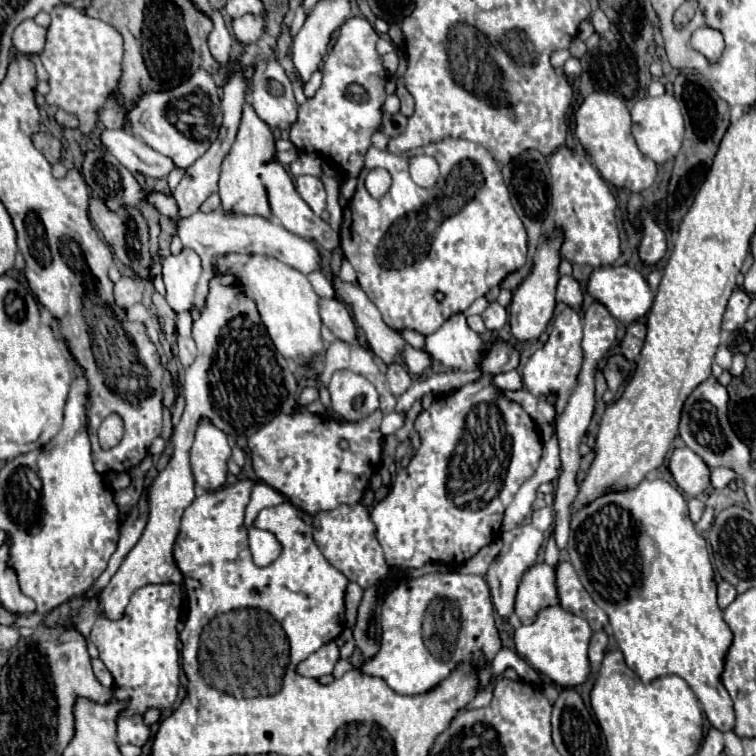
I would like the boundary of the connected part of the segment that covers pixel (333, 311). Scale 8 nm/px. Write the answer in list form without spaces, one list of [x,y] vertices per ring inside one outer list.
[[[321,298],[319,300],[319,316],[323,324],[345,344],[357,346],[357,328],[355,322],[343,302],[337,298]]]

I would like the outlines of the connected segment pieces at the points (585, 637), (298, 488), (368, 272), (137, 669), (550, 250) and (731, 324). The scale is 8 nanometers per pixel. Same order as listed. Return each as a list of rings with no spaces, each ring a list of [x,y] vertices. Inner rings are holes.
[[[561,606],[543,608],[531,624],[523,624],[515,630],[513,642],[519,656],[527,660],[535,670],[543,672],[556,686],[577,686],[583,684],[591,672],[587,648],[591,640],[591,628],[585,618],[565,612]]]
[[[311,412],[275,416],[249,438],[247,446],[251,450],[255,474],[259,480],[281,492],[291,504],[309,514],[331,510],[341,504],[357,504],[363,496],[367,480],[371,478],[371,466],[375,470],[375,464],[381,458],[381,442],[377,446],[377,458],[371,460],[371,456],[341,450],[339,440],[345,438],[341,430],[341,420],[321,418]]]
[[[443,138],[443,140],[439,140],[439,142],[429,142],[429,144],[425,144],[425,146],[417,146],[417,148],[420,147],[424,149],[422,153],[421,150],[415,150],[415,152],[396,155],[390,153],[391,150],[389,150],[389,146],[387,146],[388,152],[387,150],[379,150],[371,146],[365,154],[365,165],[357,179],[355,196],[351,198],[351,202],[349,202],[347,210],[345,210],[345,218],[349,218],[349,222],[347,222],[347,224],[349,224],[349,236],[351,236],[353,250],[355,250],[355,252],[349,252],[349,254],[347,254],[347,256],[351,256],[351,258],[347,258],[347,260],[353,264],[353,268],[355,268],[355,272],[357,272],[357,280],[359,280],[361,290],[363,290],[363,292],[369,296],[369,300],[379,308],[379,312],[381,312],[381,316],[383,316],[383,320],[385,320],[385,324],[387,324],[389,328],[393,328],[393,330],[397,330],[397,332],[401,332],[401,330],[405,330],[405,328],[411,328],[411,330],[427,336],[427,334],[435,332],[449,316],[453,316],[453,314],[457,314],[457,312],[465,312],[465,310],[473,304],[475,298],[485,296],[493,286],[501,284],[511,272],[519,270],[519,268],[525,264],[525,260],[527,260],[527,234],[525,234],[525,226],[523,226],[521,218],[519,218],[519,216],[515,214],[515,210],[513,210],[511,192],[509,192],[509,188],[507,188],[507,185],[503,182],[501,170],[499,170],[499,166],[497,166],[497,162],[493,160],[493,156],[491,156],[483,146],[473,144],[473,142],[469,142],[469,140]],[[413,154],[420,154],[416,156],[433,156],[433,158],[437,160],[437,164],[439,164],[439,168],[441,168],[441,178],[439,178],[439,182],[437,182],[435,188],[431,188],[431,190],[421,190],[421,188],[411,180],[409,170],[407,170],[407,158],[413,156]],[[377,167],[385,168],[391,172],[391,176],[393,176],[393,184],[391,184],[391,188],[389,186],[389,192],[387,192],[385,196],[381,196],[381,198],[373,198],[365,188],[365,178],[369,170]],[[437,292],[443,294],[443,300],[437,300],[437,298],[435,298]]]
[[[149,584],[132,595],[123,618],[107,620],[103,612],[97,612],[89,640],[97,646],[99,658],[115,680],[115,698],[127,704],[119,716],[143,716],[149,708],[157,708],[159,712],[173,708],[180,688],[179,634],[175,626],[182,594],[182,586],[178,584]]]
[[[555,234],[549,240],[545,240],[543,246],[541,246],[541,250],[535,256],[533,272],[513,292],[513,300],[509,304],[509,324],[511,324],[511,336],[517,342],[531,344],[531,342],[539,340],[539,336],[545,332],[549,320],[553,318],[553,310],[555,310],[555,286],[557,286],[557,280],[559,280],[557,266],[561,262],[559,246],[561,246],[561,236],[559,234]]]
[[[735,290],[729,298],[729,304],[727,304],[727,312],[723,316],[723,328],[729,330],[729,332],[735,332],[739,330],[745,320],[747,320],[747,306],[749,306],[751,298],[747,296],[745,290]]]

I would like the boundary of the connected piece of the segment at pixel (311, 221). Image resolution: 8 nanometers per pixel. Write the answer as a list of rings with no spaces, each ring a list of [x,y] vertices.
[[[271,160],[271,188],[265,188],[267,190],[267,196],[269,196],[269,206],[271,206],[271,212],[273,216],[293,234],[301,236],[301,238],[307,238],[307,240],[313,240],[317,246],[325,248],[325,250],[335,250],[337,248],[337,234],[333,234],[331,226],[327,222],[323,222],[321,218],[317,218],[313,214],[313,210],[307,206],[307,202],[297,194],[295,186],[293,186],[293,180],[289,178],[287,170],[277,162],[277,160]]]

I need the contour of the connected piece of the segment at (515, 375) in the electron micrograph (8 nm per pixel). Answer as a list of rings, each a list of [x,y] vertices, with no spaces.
[[[511,370],[511,372],[503,372],[499,376],[495,376],[495,382],[499,388],[503,390],[521,390],[523,388],[523,382],[521,382],[521,374],[517,370]]]

